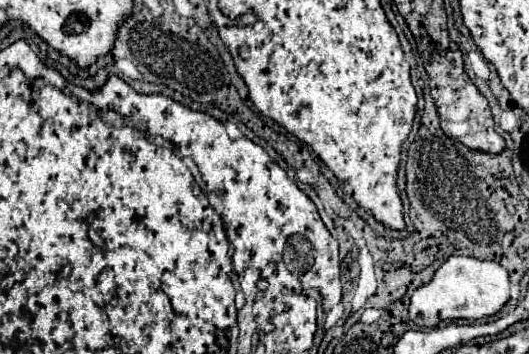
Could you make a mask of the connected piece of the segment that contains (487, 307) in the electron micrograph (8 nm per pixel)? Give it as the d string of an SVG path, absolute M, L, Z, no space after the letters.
M451 256L435 272L433 280L417 288L411 296L409 318L417 326L435 328L449 320L479 320L497 314L509 300L509 274L491 260L477 260L469 256Z

